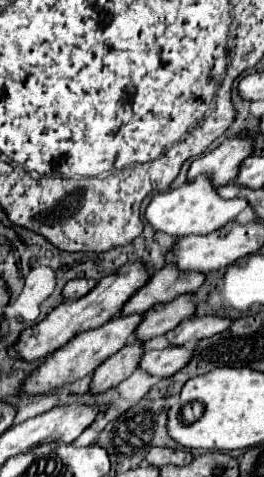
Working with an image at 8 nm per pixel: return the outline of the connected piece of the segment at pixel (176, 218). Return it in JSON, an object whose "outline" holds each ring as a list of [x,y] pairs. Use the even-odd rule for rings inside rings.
{"outline":[[[200,176],[194,182],[186,182],[176,190],[156,194],[152,198],[152,202],[148,204],[144,216],[154,230],[176,236],[176,238],[190,236],[190,234],[206,236],[206,234],[212,234],[212,232],[220,230],[222,226],[230,224],[246,206],[248,206],[248,202],[242,200],[242,198],[222,200],[216,194],[216,188],[210,184],[208,176]]]}

